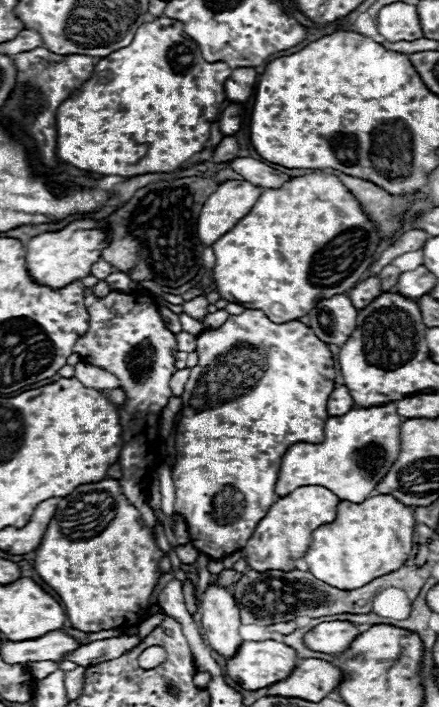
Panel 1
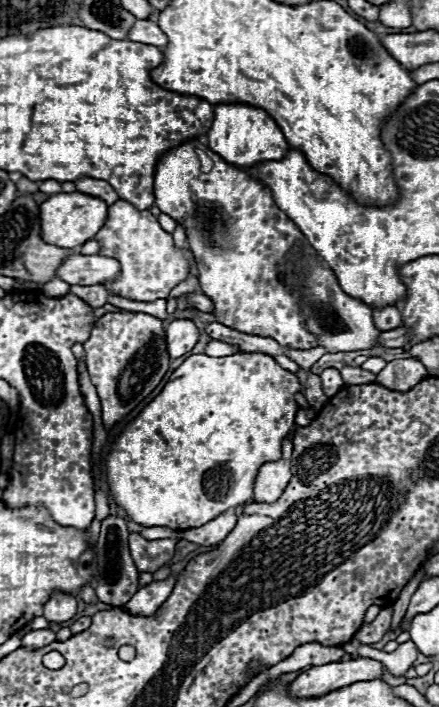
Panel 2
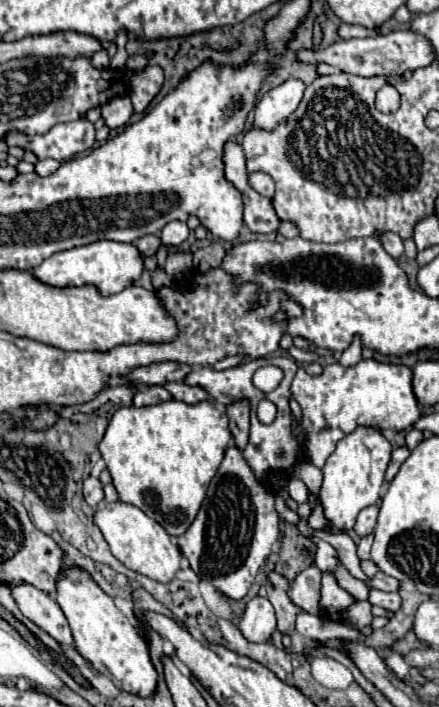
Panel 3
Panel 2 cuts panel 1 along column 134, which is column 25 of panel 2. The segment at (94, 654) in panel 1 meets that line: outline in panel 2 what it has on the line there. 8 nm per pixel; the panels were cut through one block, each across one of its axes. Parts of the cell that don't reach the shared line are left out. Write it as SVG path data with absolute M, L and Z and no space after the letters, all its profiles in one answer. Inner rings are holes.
M50 628L32 630L32 632L28 632L28 634L22 638L22 646L32 648L32 650L42 648L42 646L48 646L48 644L52 644L52 642L56 642L56 632L52 632Z

